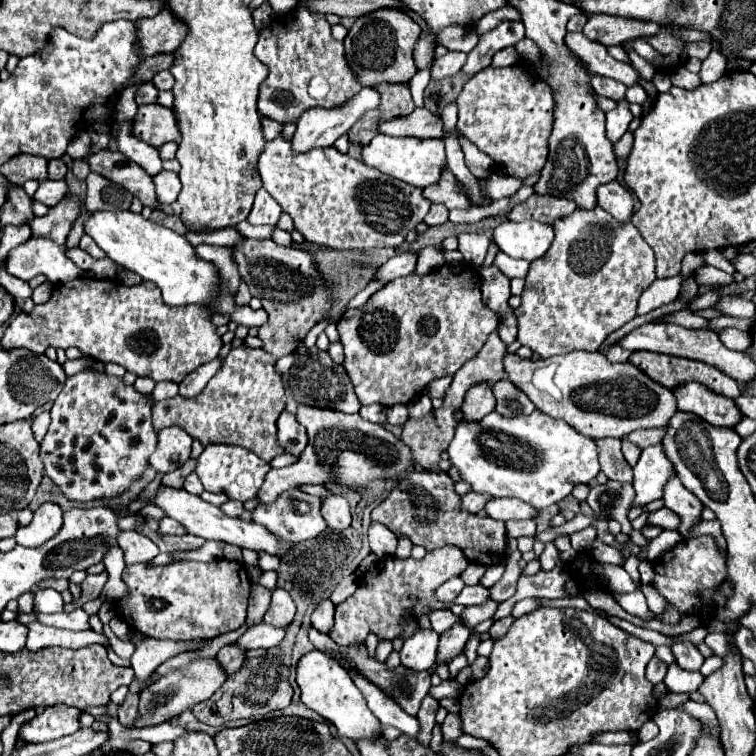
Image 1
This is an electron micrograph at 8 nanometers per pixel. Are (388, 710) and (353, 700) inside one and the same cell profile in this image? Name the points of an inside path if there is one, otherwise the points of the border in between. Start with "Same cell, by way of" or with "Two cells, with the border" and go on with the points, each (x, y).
Two cells, with the border (351, 672), (350, 676), (353, 683), (360, 689), (367, 707), (381, 722), (382, 726)

